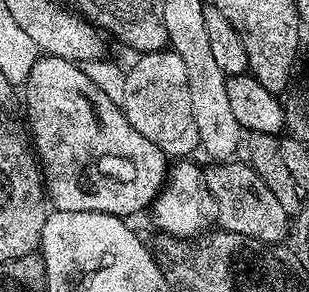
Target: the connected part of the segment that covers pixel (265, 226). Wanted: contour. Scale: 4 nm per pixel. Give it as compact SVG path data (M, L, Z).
M214 162L205 169L204 175L206 178L206 185L208 186L208 190L210 191L210 197L214 200L214 216L216 217L216 221L218 220L217 227L221 229L223 232L235 232L236 234L244 234L245 236L251 236L252 238L256 238L260 242L264 242L265 244L281 244L287 238L286 235L291 235L292 232L292 216L291 213L286 212L284 210L284 206L280 206L280 201L276 199L276 194L272 194L272 190L268 190L268 186L264 182L264 178L260 178L260 174L256 174L256 170L251 168L249 163L241 162L242 164L238 164L239 162Z

